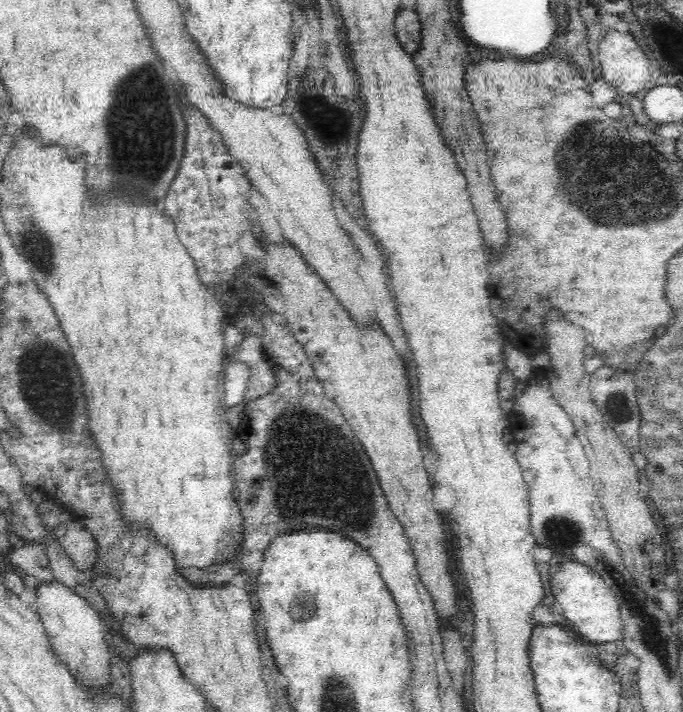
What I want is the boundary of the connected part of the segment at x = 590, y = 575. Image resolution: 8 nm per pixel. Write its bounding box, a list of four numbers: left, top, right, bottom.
[549,560,624,644]

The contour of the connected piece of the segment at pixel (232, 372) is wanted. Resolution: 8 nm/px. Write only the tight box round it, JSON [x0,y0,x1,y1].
[221,359,250,411]

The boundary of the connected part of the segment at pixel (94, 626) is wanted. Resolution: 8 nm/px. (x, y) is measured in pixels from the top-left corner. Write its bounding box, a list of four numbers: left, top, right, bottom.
[34,579,110,689]

